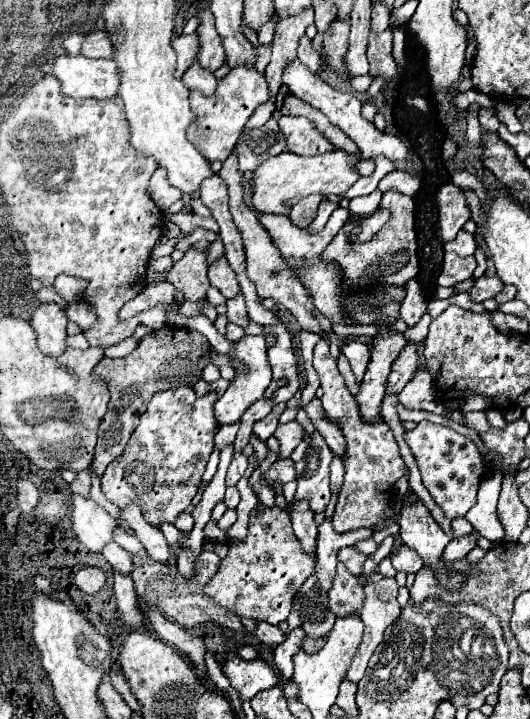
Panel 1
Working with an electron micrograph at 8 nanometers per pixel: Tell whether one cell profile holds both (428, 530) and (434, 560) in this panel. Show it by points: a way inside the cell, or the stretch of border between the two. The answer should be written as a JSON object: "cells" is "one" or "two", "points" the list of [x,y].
{"cells":"one","points":[[422,546]]}

